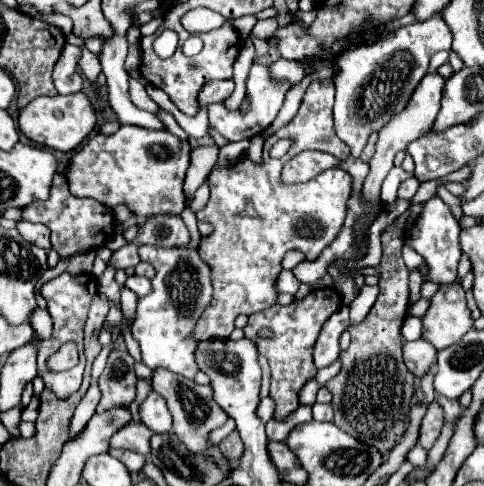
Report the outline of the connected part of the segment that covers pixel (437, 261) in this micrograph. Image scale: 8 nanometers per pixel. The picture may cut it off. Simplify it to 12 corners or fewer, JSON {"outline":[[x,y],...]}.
{"outline":[[439,196],[425,202],[407,244],[427,280],[457,280],[461,226]]}

